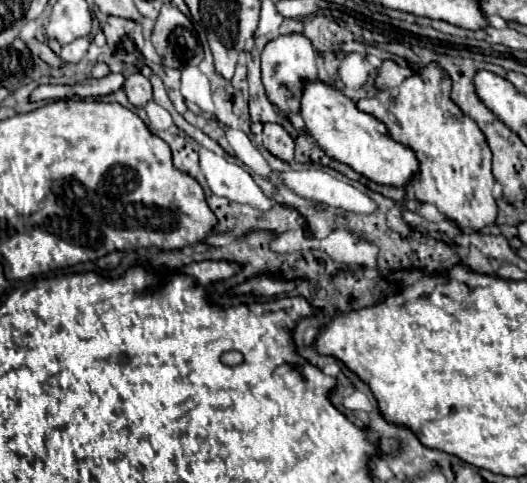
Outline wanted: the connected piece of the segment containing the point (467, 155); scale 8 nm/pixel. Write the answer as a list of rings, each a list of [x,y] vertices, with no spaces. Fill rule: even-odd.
[[[383,60],[375,78],[375,90],[375,96],[357,100],[357,108],[383,122],[395,142],[415,152],[419,172],[407,184],[413,196],[419,202],[435,204],[459,228],[481,230],[493,224],[497,204],[491,194],[495,182],[491,174],[491,150],[479,126],[453,104],[447,72],[437,62],[409,70],[393,60]]]

